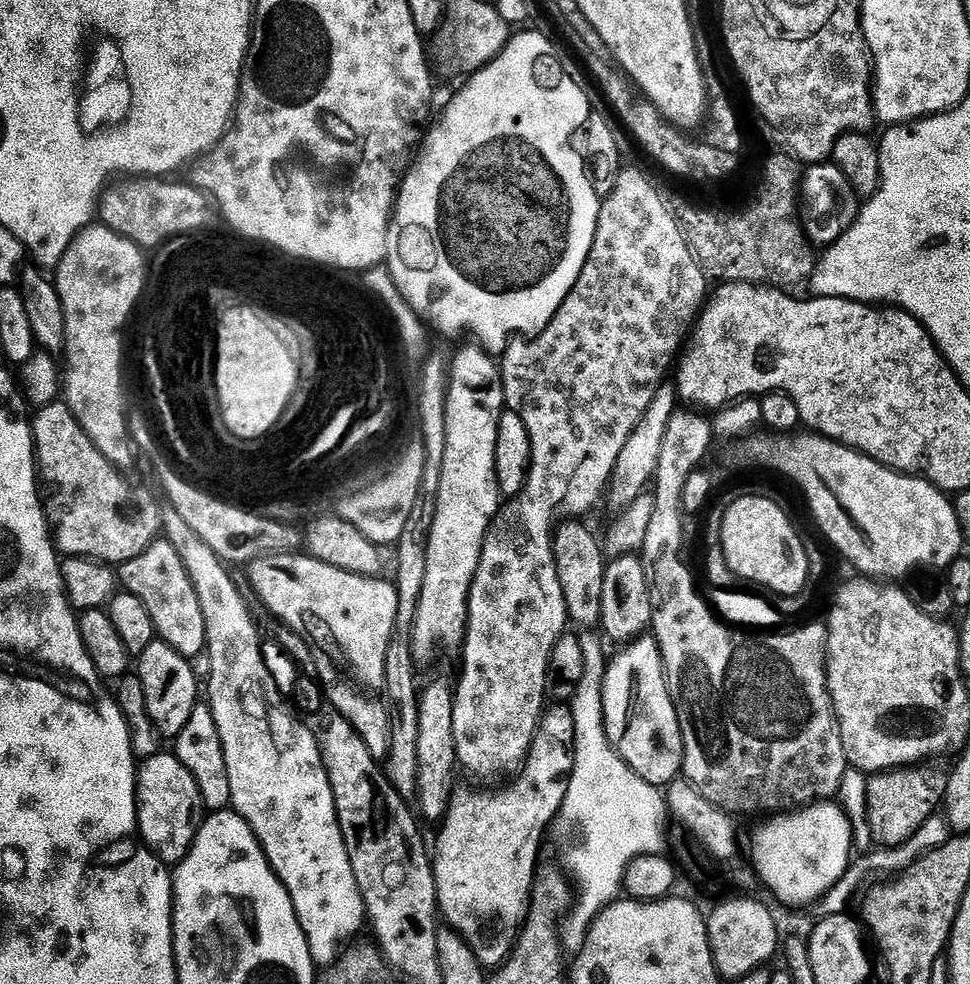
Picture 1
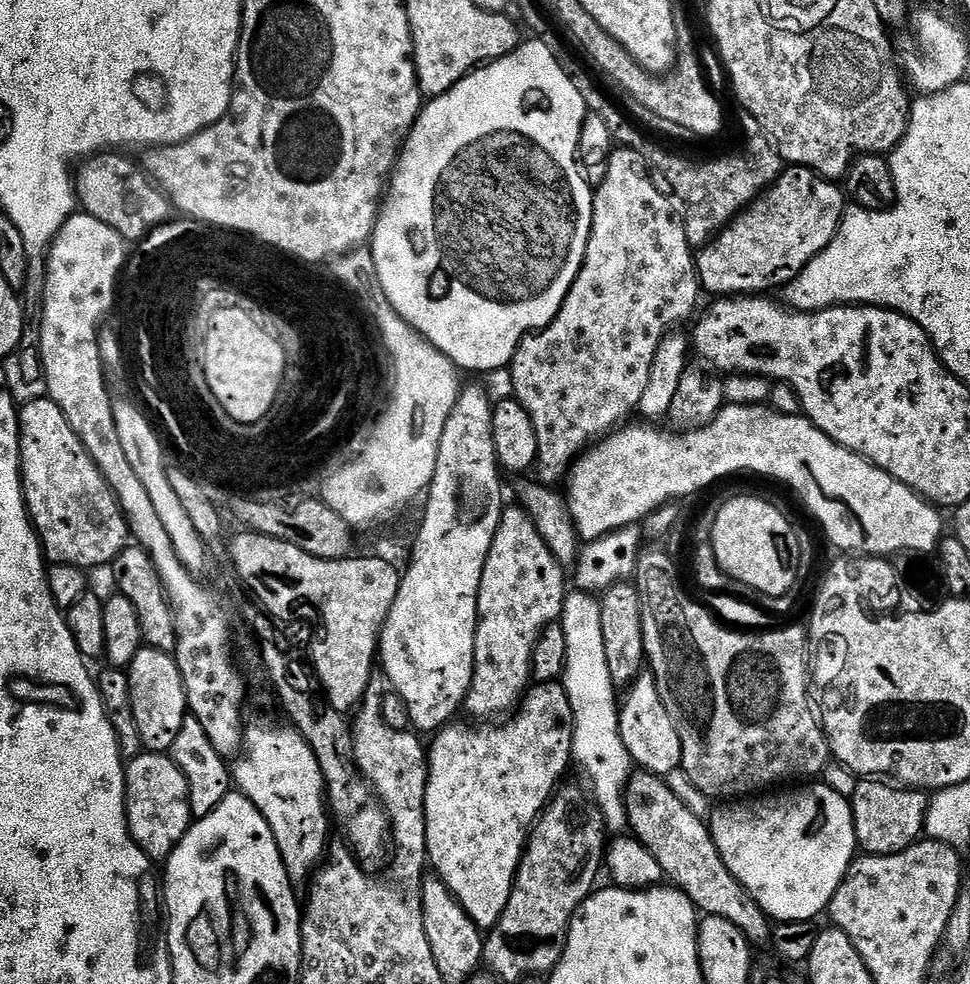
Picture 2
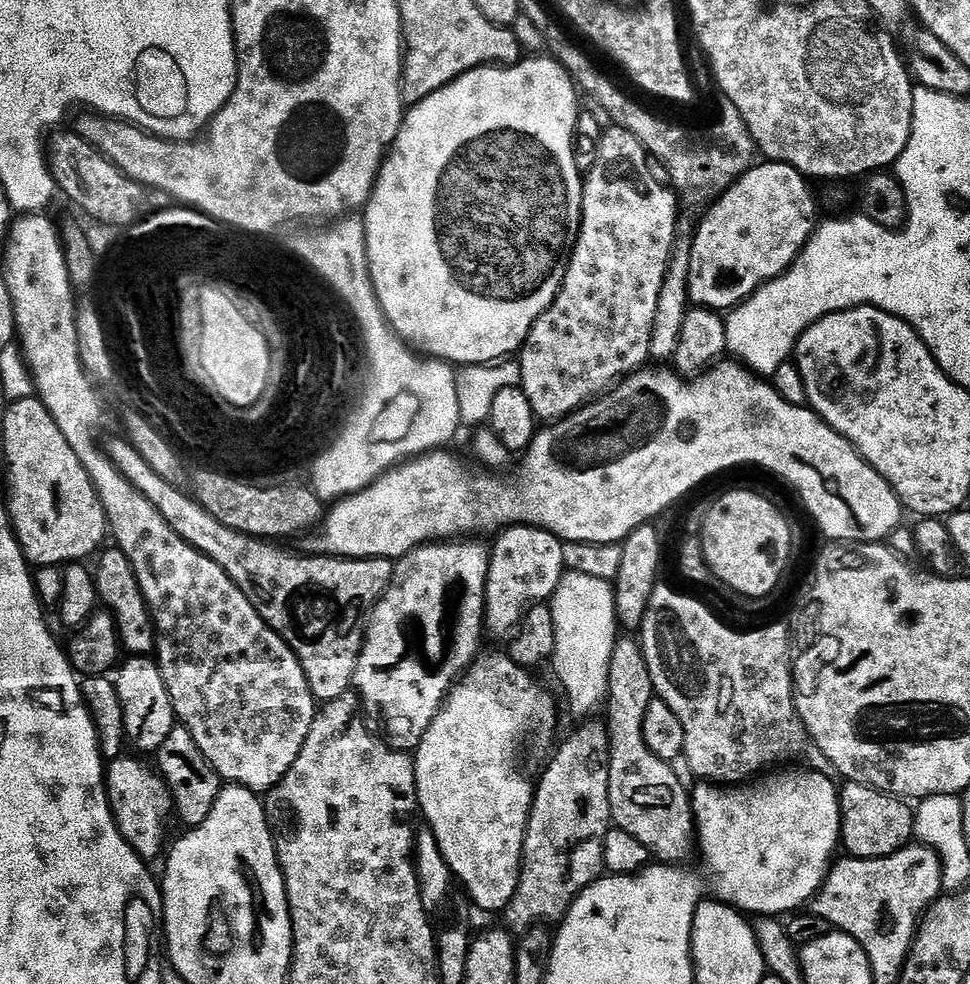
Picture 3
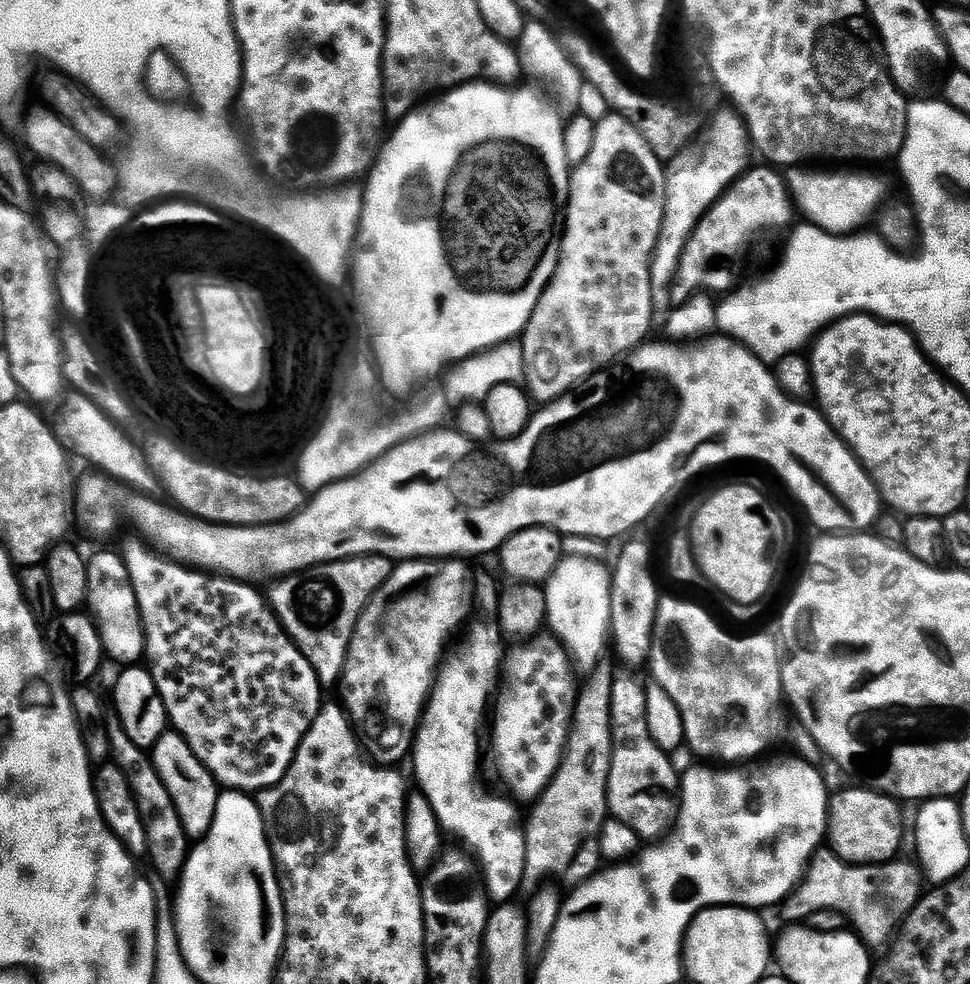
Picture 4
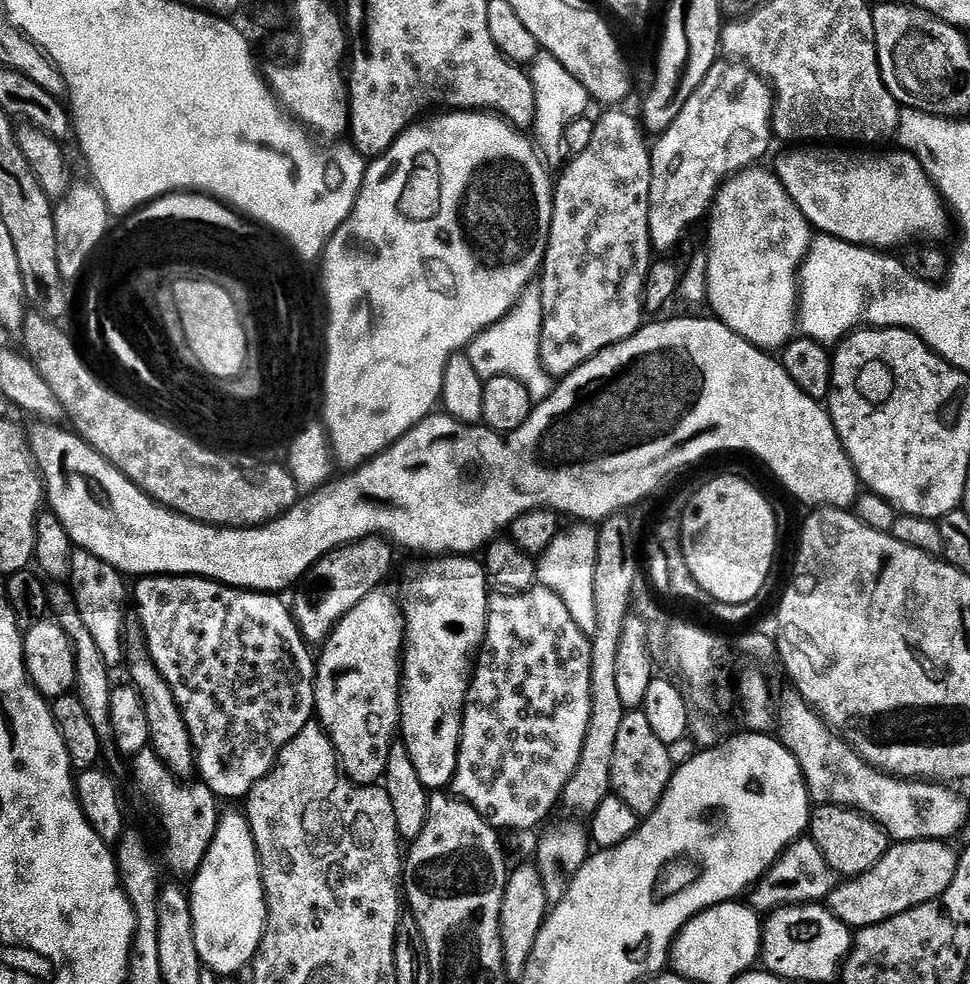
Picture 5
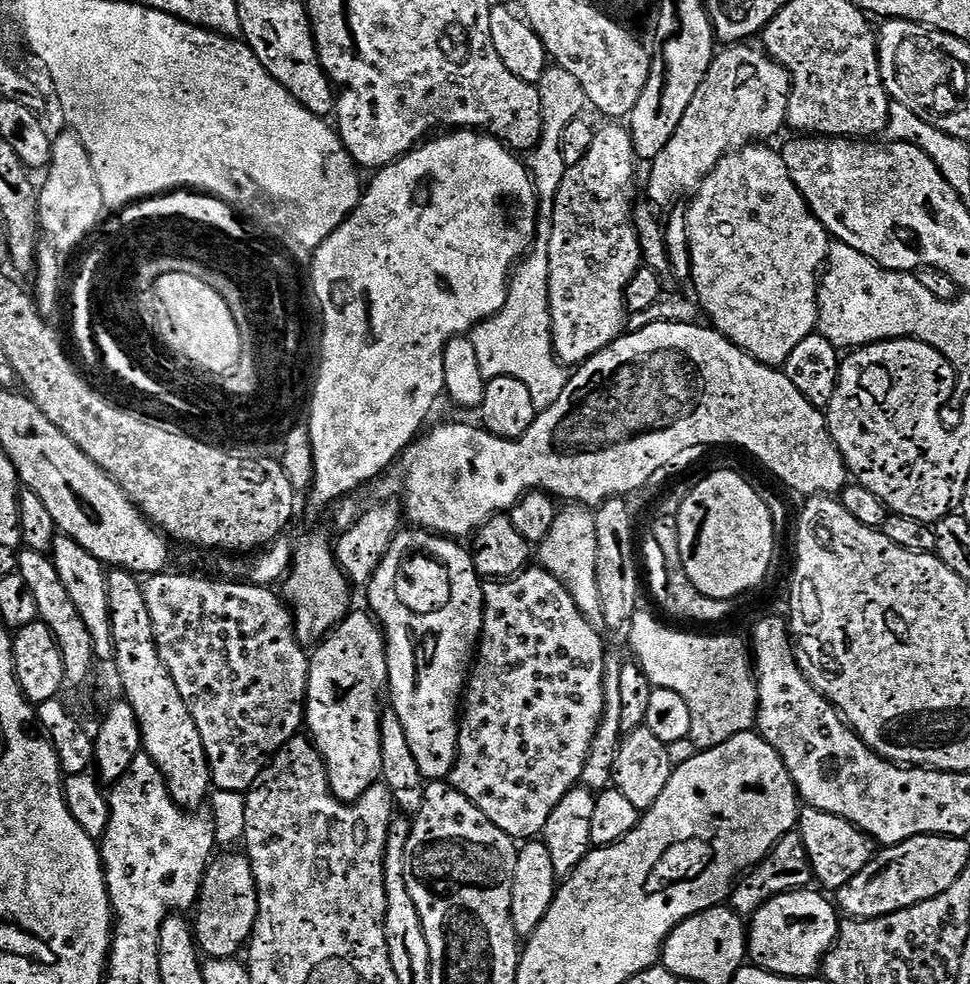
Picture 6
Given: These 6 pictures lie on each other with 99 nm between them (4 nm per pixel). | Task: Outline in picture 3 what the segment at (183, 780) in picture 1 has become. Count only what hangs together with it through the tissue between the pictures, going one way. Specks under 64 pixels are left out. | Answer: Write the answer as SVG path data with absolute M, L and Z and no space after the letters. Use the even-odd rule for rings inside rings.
M125 754L116 760L107 761L106 783L108 785L108 801L112 807L112 817L116 820L118 830L122 838L145 862L153 862L165 851L164 835L168 828L164 825L164 819L173 815L174 805L172 793L159 771L147 768L135 755ZM152 771L152 772L151 772ZM164 848L164 849L163 849Z

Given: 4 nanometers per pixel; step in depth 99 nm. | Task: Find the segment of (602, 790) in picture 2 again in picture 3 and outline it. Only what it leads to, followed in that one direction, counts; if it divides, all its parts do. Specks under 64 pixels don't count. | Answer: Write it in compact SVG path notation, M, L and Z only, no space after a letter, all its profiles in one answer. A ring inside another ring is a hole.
M568 570L550 601L556 631L556 655L550 664L556 667L573 714L584 716L580 718L591 717L588 715L599 708L601 711L608 698L610 658L618 639L615 596L615 587L609 581Z

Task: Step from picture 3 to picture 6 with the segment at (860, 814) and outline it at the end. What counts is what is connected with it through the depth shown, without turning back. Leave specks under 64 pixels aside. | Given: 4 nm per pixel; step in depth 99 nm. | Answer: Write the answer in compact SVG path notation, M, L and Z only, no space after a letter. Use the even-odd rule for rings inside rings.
M807 806L801 807L798 812L798 831L806 846L808 860L812 863L813 877L817 881L821 880L825 889L837 890L846 886L873 860L874 844L870 837L838 814Z

